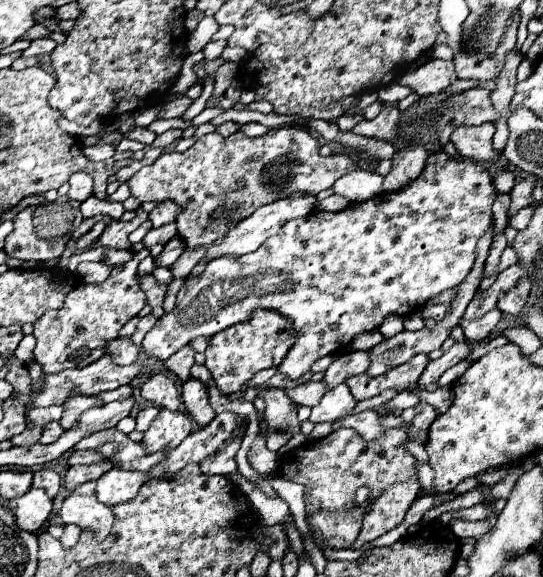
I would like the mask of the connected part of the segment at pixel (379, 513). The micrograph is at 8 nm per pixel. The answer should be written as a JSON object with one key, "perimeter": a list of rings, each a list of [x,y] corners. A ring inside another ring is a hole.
{"perimeter":[[[416,479],[394,483],[392,489],[384,489],[376,499],[372,497],[372,493],[366,485],[358,487],[354,505],[358,505],[358,507],[368,505],[370,511],[364,513],[362,529],[360,529],[360,535],[354,541],[352,549],[360,549],[366,543],[374,541],[376,537],[394,529],[396,525],[400,525],[408,507],[416,499],[418,491],[420,491],[420,483]]]}

